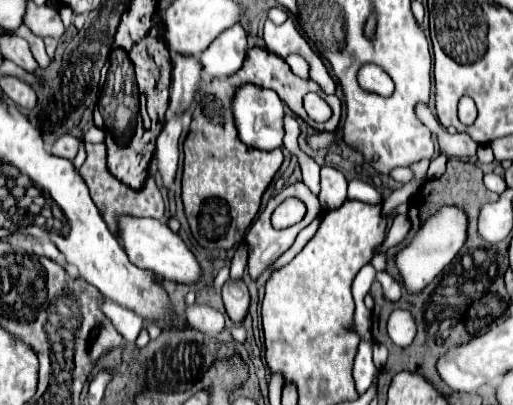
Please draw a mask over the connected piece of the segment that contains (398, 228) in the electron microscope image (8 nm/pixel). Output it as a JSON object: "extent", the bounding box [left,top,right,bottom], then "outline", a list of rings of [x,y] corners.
{"extent":[376,214,410,252],"outline":[[[396,214],[394,220],[392,220],[392,226],[390,226],[390,232],[386,234],[384,242],[376,248],[376,252],[386,252],[388,248],[400,244],[400,242],[406,238],[408,230],[410,230],[410,220],[408,220],[408,216],[406,216],[406,214]]]}

